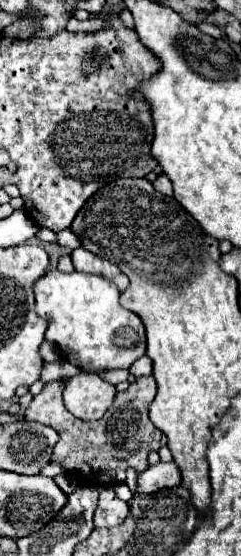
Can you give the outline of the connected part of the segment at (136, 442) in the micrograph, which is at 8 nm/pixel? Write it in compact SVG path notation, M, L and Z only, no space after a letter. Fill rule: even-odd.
M143 376L137 378L125 392L117 392L111 408L105 412L105 416L97 422L83 422L75 418L69 410L63 406L63 388L65 382L49 382L43 392L39 392L29 408L25 410L27 420L35 420L41 424L51 426L59 434L59 444L53 450L53 462L61 464L67 472L73 472L83 484L89 486L113 486L119 482L125 482L125 470L129 466L137 468L137 472L147 470L147 456L155 448L155 452L167 444L167 438L161 430L157 430L149 420L149 404L153 402L157 394L155 378ZM117 450L131 450L129 458L117 460Z

